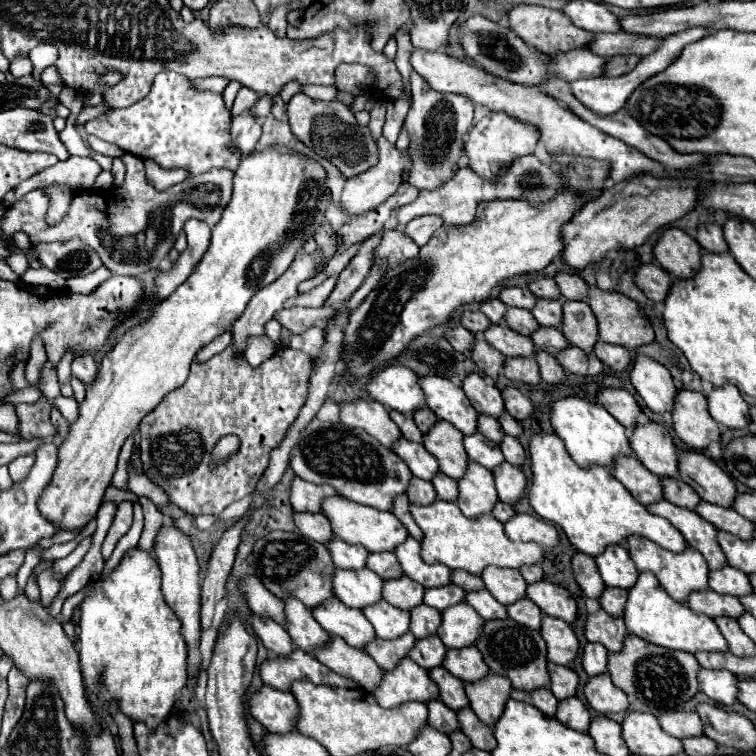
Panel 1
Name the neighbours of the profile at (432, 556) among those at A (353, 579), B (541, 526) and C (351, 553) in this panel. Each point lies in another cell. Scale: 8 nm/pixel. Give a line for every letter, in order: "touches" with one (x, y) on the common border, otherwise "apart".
A: apart
B: touches (521, 540)
C: apart

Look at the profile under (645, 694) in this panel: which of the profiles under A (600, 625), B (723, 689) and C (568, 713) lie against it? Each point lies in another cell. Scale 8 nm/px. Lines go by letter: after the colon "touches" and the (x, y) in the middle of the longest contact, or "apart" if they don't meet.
A: touches (622, 646)
B: touches (698, 680)
C: apart

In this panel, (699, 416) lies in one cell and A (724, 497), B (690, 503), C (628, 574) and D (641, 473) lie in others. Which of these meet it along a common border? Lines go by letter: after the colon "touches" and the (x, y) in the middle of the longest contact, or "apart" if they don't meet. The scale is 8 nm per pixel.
A: touches (697, 451)
B: apart
C: apart
D: apart

